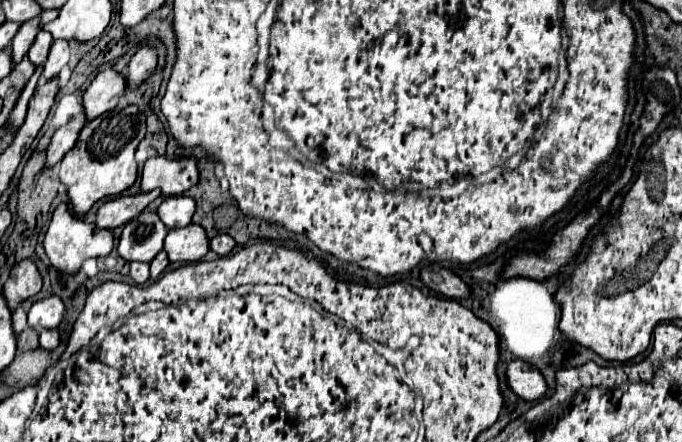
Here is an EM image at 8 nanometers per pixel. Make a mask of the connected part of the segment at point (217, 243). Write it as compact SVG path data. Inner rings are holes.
M222 232L222 234L218 234L218 236L214 236L214 238L210 240L210 248L212 248L216 254L220 254L220 256L228 256L234 246L236 246L234 238L228 236L226 232Z

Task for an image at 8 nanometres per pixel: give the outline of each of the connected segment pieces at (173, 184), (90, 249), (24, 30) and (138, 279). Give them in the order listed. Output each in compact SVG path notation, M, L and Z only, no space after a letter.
M166 156L148 158L142 170L140 190L162 190L162 196L178 196L198 182L198 168L194 158L170 160Z
M60 204L50 220L50 226L46 230L44 236L44 248L46 254L50 258L50 264L58 270L58 272L66 272L66 274L76 274L82 266L84 260L88 258L100 258L100 256L108 256L114 248L112 244L112 232L110 230L100 230L94 232L94 224L88 224L80 218L76 218L74 214L70 214L66 204Z
M54 8L52 10L44 10L40 16L36 16L36 18L28 20L26 24L20 26L18 34L12 40L12 58L14 58L14 64L18 64L28 54L28 50L30 50L36 34L42 30L42 26L46 22L54 20L56 16L58 16L58 10L54 10Z
M132 262L130 264L130 278L136 284L144 284L150 278L150 266L146 262Z

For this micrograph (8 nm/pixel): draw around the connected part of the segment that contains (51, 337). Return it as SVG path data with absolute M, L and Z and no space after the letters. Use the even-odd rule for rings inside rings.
M42 330L40 332L40 346L44 350L54 350L60 342L60 336L58 336L58 330Z

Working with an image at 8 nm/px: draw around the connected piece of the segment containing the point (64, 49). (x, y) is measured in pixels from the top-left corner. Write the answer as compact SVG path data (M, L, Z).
M54 40L48 60L44 62L44 76L46 78L54 78L66 64L68 64L68 56L70 56L70 48L66 40Z

